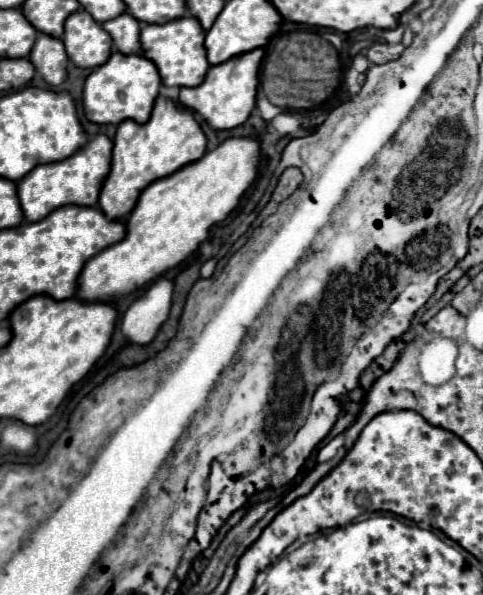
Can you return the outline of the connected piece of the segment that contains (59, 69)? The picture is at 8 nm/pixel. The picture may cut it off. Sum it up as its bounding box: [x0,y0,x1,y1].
[30,33,68,85]

